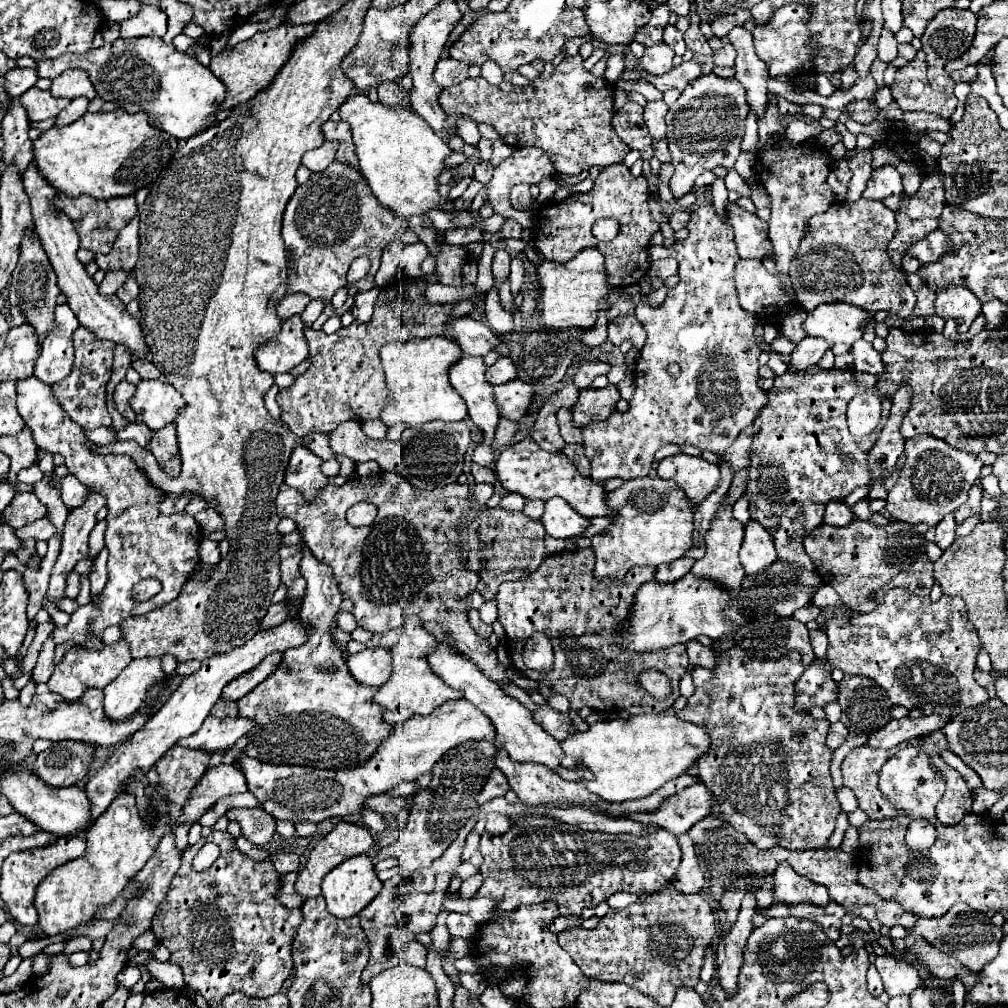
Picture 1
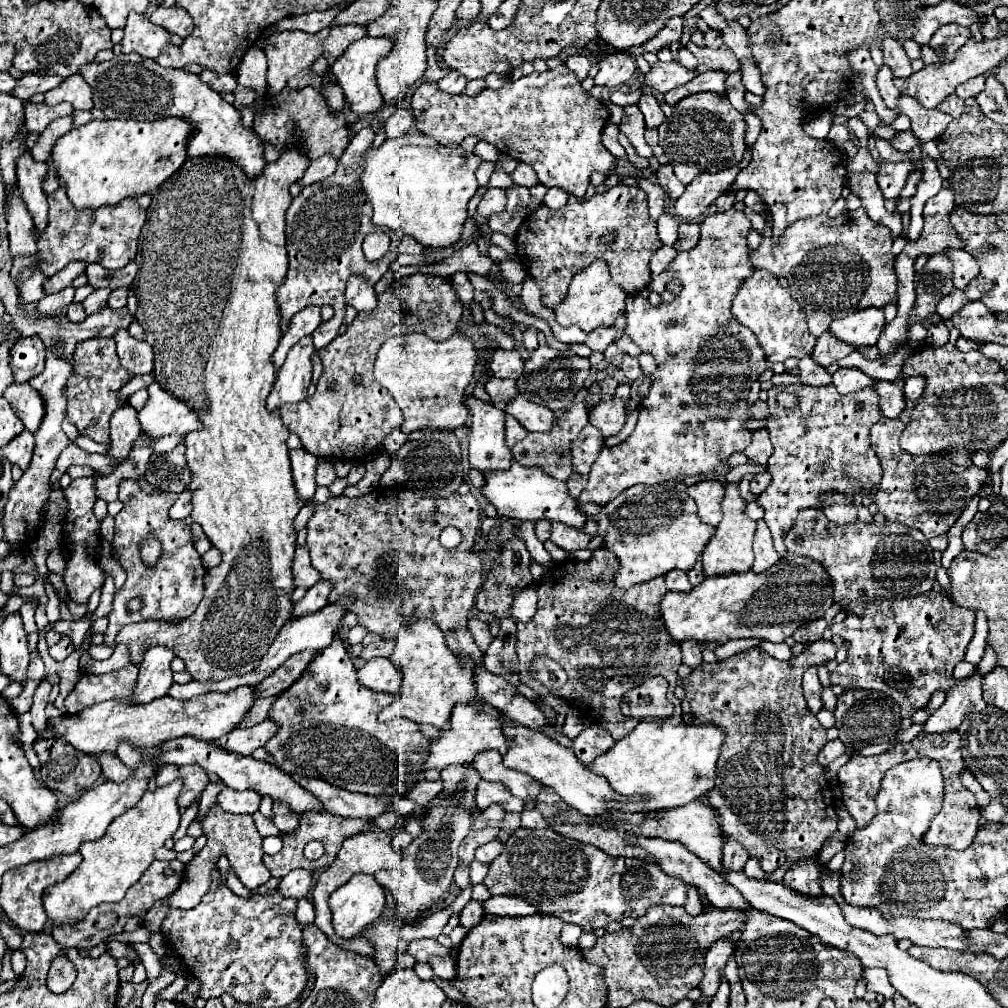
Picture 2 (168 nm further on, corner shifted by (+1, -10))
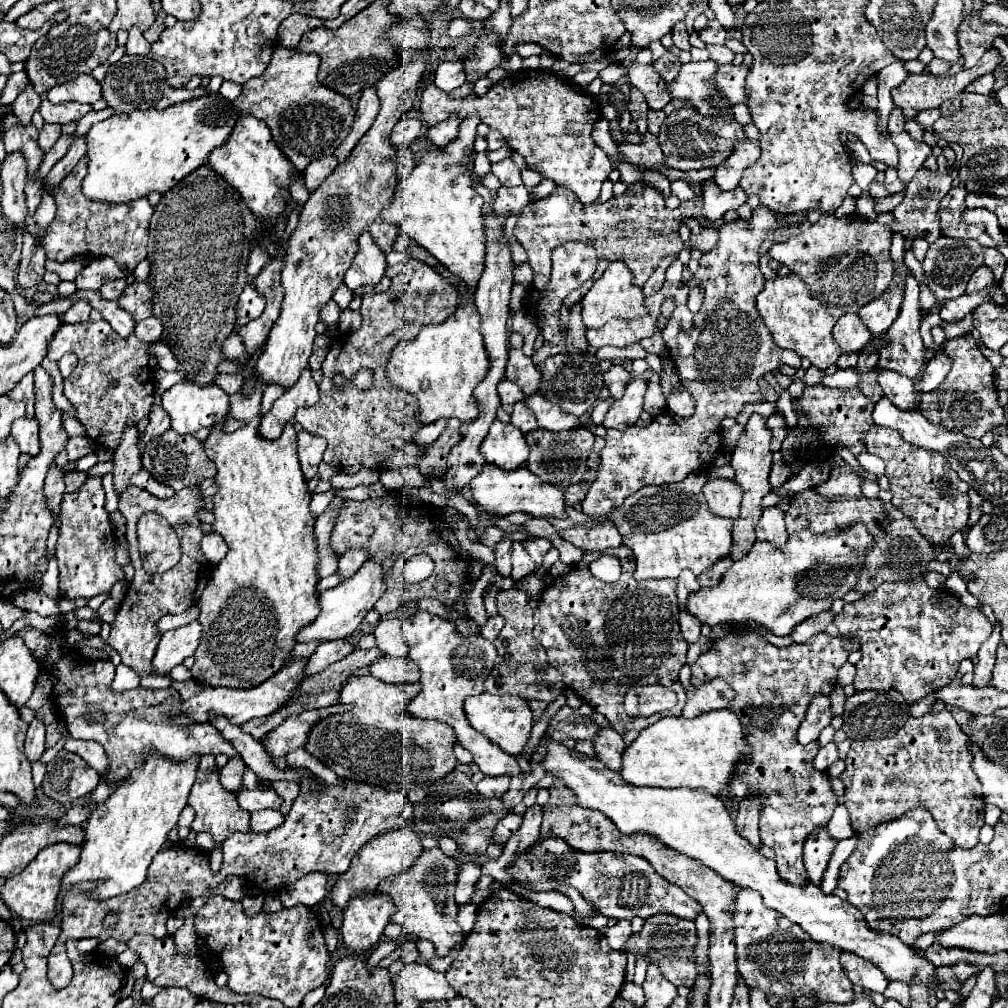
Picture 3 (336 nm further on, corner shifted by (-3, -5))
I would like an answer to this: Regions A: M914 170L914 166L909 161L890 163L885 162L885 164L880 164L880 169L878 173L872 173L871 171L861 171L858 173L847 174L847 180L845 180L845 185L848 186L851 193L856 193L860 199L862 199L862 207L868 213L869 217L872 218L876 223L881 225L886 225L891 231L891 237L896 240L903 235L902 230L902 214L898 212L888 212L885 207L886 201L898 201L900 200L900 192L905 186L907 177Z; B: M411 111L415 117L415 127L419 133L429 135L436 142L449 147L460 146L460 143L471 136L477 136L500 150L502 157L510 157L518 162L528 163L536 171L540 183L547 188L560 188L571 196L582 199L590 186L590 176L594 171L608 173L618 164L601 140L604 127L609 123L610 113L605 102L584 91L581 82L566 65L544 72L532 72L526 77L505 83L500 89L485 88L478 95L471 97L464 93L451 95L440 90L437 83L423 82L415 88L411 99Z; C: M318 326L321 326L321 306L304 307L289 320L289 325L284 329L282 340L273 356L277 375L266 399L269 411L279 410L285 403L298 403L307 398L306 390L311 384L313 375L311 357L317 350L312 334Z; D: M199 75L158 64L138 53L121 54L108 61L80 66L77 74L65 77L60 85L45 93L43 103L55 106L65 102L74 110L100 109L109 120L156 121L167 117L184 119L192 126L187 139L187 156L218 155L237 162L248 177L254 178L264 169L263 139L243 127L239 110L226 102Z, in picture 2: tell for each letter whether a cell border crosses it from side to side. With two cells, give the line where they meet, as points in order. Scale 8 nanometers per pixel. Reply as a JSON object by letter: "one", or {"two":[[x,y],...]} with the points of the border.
{"A":{"two":[[876,174],[874,177],[876,185],[884,202]]},"B":"one","C":{"two":[[311,335],[304,335],[287,352],[282,364],[277,368]]},"D":{"two":[[78,72],[89,86],[95,106]]}}

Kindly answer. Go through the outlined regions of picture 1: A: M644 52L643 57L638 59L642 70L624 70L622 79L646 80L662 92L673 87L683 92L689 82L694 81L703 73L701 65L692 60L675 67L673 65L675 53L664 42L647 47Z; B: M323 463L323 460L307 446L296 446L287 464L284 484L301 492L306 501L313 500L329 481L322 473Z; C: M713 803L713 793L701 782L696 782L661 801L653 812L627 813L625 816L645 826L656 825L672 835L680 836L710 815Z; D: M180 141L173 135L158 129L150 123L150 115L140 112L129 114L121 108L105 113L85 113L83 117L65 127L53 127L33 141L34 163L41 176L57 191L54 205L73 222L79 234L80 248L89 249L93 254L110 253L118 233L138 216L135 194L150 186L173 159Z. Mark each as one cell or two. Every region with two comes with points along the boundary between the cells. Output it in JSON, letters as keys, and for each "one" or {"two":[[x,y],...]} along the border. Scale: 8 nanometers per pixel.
{"A":{"two":[[673,65],[663,74],[650,74],[642,71]]},"B":"one","C":"one","D":{"two":[[57,192],[62,191],[71,197],[89,194],[101,199],[133,194]]}}

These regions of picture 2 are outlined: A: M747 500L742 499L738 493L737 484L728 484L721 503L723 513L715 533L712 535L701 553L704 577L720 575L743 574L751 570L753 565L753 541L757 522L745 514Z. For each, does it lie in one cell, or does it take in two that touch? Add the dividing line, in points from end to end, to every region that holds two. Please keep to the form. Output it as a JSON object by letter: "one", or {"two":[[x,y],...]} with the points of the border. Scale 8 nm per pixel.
{"A":"one"}

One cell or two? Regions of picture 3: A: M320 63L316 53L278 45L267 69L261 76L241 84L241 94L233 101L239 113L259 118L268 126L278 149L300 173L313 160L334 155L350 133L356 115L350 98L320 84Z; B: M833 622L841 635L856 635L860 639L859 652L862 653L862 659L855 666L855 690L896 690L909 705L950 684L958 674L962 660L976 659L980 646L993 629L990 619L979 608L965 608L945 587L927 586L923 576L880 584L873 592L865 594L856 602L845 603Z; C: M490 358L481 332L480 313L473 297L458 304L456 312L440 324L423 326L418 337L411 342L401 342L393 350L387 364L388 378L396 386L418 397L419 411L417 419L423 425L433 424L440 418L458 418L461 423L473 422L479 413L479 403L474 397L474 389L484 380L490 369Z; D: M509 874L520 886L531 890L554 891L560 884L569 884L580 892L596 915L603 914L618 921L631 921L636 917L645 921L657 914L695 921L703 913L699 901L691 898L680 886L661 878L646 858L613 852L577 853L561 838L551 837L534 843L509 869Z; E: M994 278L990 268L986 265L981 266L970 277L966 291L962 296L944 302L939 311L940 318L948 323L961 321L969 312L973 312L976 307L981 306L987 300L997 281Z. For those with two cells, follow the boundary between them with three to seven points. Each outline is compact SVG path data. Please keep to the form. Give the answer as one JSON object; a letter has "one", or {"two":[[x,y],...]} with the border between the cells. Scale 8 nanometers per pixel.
{"A":"one","B":"one","C":"one","D":"one","E":{"two":[[991,288],[988,287],[977,292],[965,293]]}}

